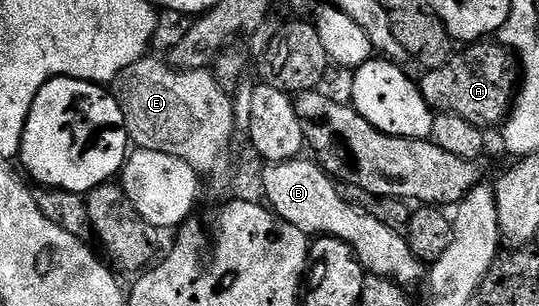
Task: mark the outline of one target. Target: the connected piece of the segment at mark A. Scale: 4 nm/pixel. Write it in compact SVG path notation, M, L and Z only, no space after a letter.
M477 41L457 50L446 65L433 71L425 70L418 86L422 97L433 112L449 111L466 117L470 125L489 129L508 118L520 85L520 65L515 55L498 41Z

